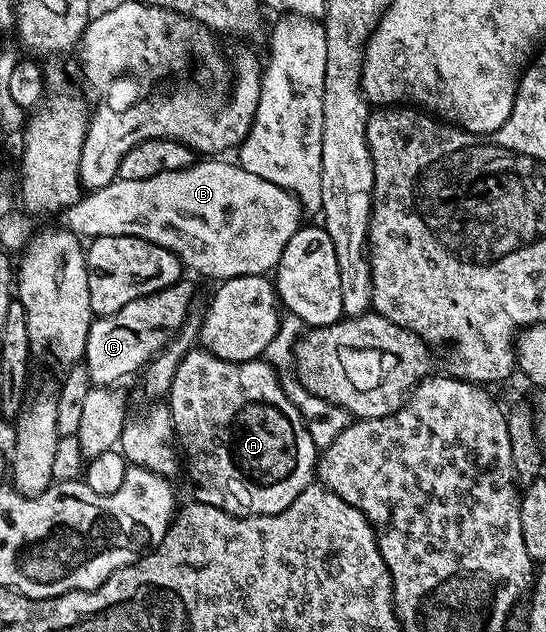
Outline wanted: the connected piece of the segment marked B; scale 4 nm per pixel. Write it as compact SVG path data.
M206 157L190 167L144 181L116 178L66 208L64 226L90 241L131 235L160 245L171 251L183 268L191 267L213 281L266 275L277 268L284 245L303 226L304 208L280 185L224 160Z

